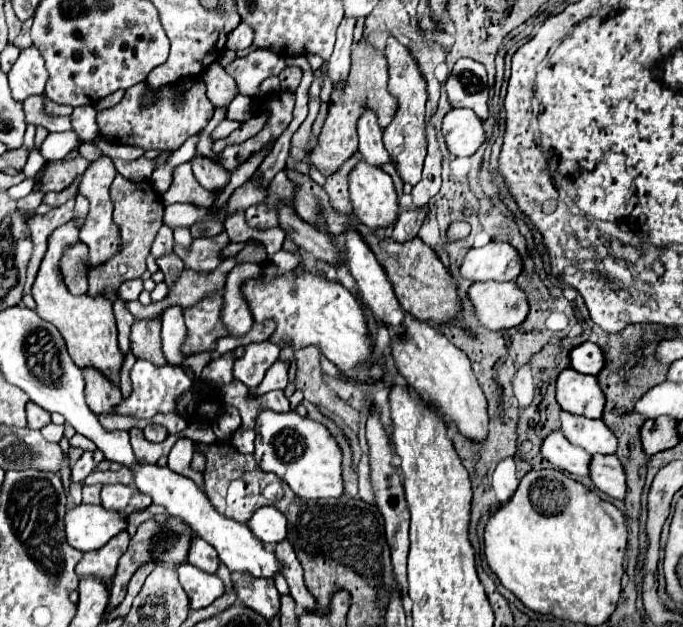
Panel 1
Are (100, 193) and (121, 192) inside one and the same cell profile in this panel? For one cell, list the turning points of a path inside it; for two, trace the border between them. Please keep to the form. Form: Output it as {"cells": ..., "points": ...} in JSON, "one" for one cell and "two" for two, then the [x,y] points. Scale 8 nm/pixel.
{"cells":"two","points":[[121,247],[120,229],[113,219],[114,205],[110,196],[111,185],[117,174]]}

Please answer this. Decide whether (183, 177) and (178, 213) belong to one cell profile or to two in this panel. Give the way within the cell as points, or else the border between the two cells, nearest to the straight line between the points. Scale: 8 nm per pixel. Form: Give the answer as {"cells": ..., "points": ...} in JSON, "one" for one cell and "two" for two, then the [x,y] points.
{"cells":"two","points":[[165,207],[175,203],[190,203],[193,205],[197,205],[197,207],[210,209]]}

